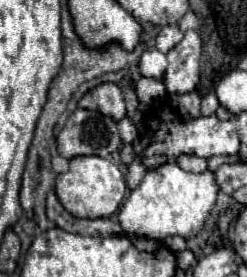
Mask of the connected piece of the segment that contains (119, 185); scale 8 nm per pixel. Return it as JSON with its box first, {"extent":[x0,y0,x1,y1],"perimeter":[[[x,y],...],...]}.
{"extent":[57,156,127,218],"perimeter":[[[77,156],[69,162],[69,170],[57,176],[57,196],[63,208],[77,218],[109,218],[117,212],[125,198],[127,184],[123,172],[113,160],[101,156]]]}

